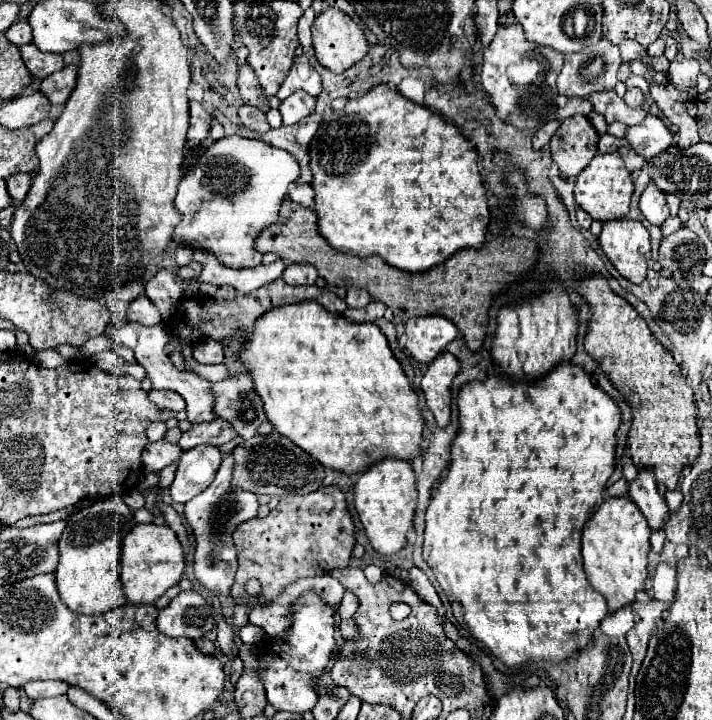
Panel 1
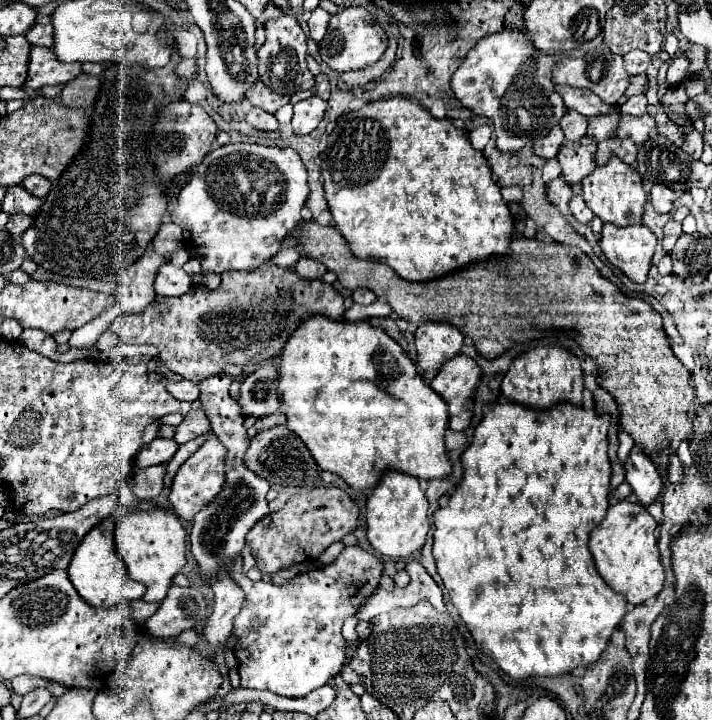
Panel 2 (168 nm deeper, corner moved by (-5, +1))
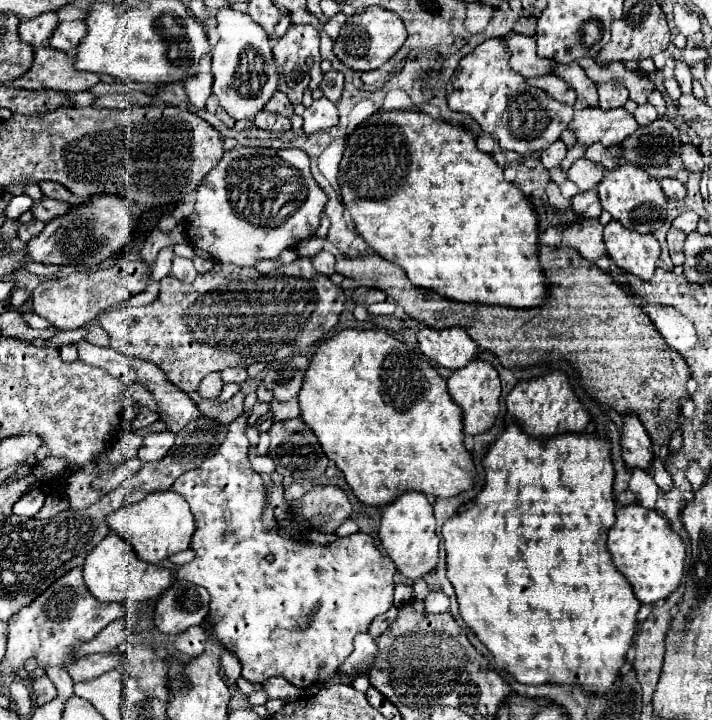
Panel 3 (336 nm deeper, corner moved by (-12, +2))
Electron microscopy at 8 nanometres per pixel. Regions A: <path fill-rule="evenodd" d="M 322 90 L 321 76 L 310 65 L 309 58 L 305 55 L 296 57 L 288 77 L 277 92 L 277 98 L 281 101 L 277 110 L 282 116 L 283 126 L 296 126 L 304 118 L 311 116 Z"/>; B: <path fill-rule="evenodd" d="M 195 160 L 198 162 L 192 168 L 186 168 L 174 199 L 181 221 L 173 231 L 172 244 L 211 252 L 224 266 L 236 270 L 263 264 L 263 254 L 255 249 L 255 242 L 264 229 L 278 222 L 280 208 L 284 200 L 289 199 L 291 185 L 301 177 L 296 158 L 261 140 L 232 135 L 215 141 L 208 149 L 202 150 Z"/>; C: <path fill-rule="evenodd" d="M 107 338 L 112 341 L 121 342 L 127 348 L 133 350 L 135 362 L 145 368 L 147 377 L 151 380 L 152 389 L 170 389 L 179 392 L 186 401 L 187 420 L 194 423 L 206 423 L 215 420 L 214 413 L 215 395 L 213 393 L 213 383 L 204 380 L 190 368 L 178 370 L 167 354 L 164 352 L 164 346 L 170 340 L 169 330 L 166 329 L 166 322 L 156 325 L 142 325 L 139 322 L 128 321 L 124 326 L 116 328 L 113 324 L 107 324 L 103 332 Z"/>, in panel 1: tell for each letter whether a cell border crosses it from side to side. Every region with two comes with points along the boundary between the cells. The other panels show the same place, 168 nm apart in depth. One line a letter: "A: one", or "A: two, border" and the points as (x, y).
A: two, border (316, 97), (299, 90), (294, 91), (281, 101)
B: one
C: one

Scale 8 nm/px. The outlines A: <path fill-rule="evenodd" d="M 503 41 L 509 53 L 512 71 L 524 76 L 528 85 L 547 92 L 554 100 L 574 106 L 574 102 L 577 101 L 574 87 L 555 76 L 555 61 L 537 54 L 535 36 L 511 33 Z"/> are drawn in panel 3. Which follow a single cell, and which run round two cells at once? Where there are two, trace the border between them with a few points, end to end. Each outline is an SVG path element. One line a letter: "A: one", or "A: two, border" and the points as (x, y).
A: two, border (553, 72), (539, 75), (526, 78)

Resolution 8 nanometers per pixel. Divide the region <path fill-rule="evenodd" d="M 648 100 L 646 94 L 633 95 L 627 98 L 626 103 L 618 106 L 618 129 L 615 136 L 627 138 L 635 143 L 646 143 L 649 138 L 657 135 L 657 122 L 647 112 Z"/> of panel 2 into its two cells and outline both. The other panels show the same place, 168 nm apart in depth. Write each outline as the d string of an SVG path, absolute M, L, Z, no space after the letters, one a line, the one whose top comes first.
M646 94L633 95L627 98L626 103L618 106L617 113L629 114L633 116L641 116L648 109L648 100Z
M648 112L641 116L618 113L618 129L615 136L621 139L627 138L635 143L646 143L649 138L657 135L657 122Z

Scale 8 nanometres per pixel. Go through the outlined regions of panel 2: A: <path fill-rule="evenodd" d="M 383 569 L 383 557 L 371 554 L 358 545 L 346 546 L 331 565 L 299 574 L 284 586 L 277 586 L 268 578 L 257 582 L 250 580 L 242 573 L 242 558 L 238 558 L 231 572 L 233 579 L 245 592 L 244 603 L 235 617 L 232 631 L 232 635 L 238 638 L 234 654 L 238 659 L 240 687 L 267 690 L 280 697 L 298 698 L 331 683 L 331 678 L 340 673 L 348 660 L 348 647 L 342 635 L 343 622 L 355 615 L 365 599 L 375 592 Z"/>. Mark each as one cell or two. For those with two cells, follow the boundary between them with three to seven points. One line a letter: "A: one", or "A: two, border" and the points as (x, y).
A: one

